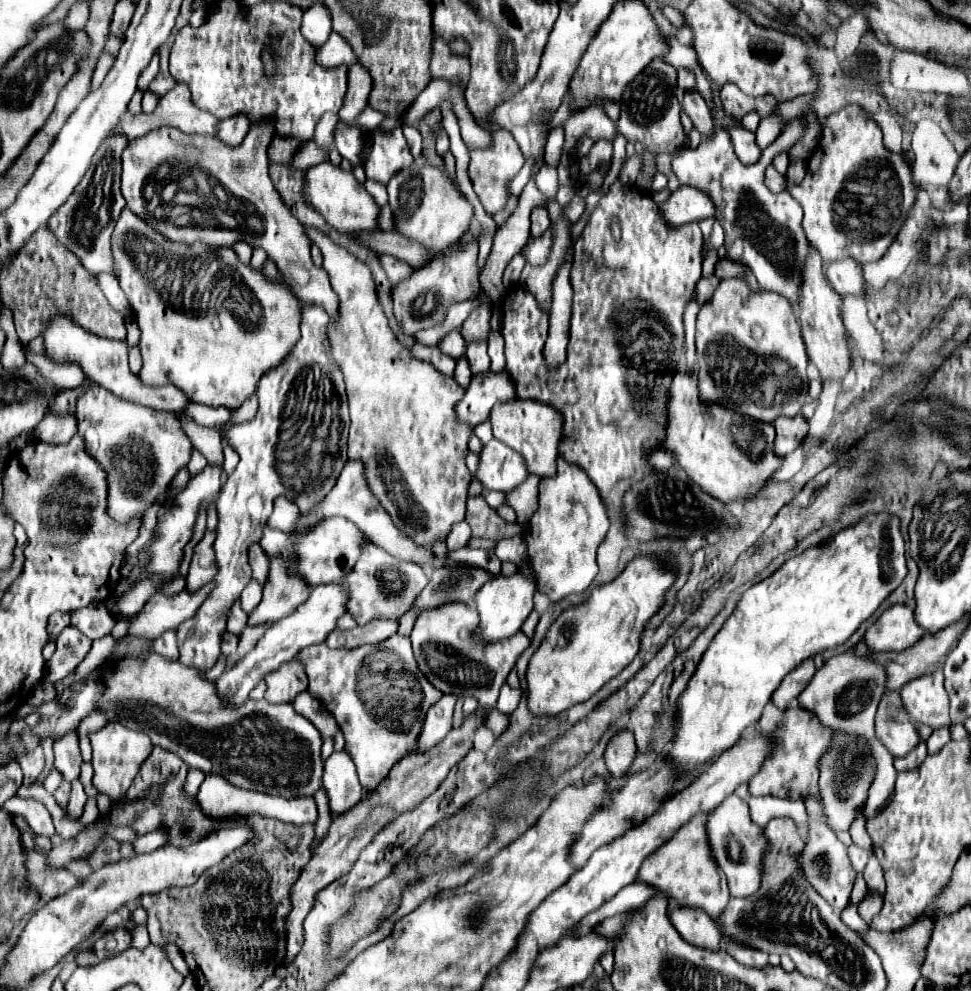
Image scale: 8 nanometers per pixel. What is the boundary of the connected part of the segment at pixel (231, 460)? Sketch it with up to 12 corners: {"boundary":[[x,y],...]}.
{"boundary":[[224,447],[224,471],[230,475],[238,463],[236,451]]}

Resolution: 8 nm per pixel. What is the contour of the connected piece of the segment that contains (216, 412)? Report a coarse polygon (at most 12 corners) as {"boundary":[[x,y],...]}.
{"boundary":[[190,403],[186,413],[200,425],[218,427],[232,419],[228,407]]}

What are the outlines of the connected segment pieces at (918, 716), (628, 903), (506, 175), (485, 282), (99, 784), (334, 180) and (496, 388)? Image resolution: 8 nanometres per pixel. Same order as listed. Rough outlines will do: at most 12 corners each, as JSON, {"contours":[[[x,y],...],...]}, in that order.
{"contours":[[[942,671],[900,689],[914,723],[950,725]],[[642,881],[626,885],[574,931],[586,935],[596,923],[642,907],[656,895]],[[508,131],[470,149],[468,177],[486,213],[506,207],[524,155]],[[532,178],[516,211],[498,227],[480,275],[482,290],[500,305],[504,267],[530,237],[530,211],[546,207]],[[120,723],[90,733],[94,787],[122,797],[152,751]],[[330,161],[304,171],[304,197],[354,237],[376,229],[378,205]],[[504,369],[472,377],[458,421],[478,425],[498,401],[514,399]]]}

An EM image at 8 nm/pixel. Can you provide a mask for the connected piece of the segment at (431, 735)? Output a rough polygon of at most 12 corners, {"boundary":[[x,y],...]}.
{"boundary":[[456,695],[428,709],[412,753],[432,749],[452,729]]}

